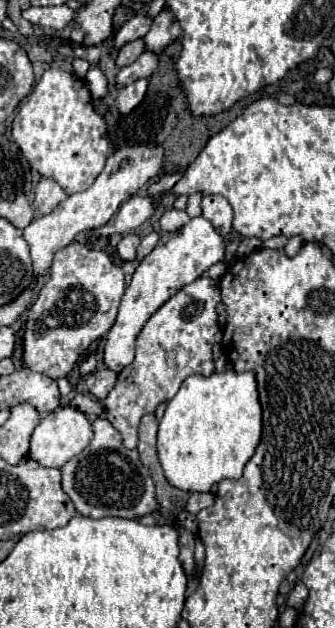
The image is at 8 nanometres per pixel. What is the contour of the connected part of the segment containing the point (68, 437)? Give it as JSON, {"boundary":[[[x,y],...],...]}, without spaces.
{"boundary":[[[58,407],[42,417],[30,439],[28,457],[38,461],[42,467],[62,467],[66,461],[76,457],[92,439],[92,425],[88,417],[72,407]]]}

